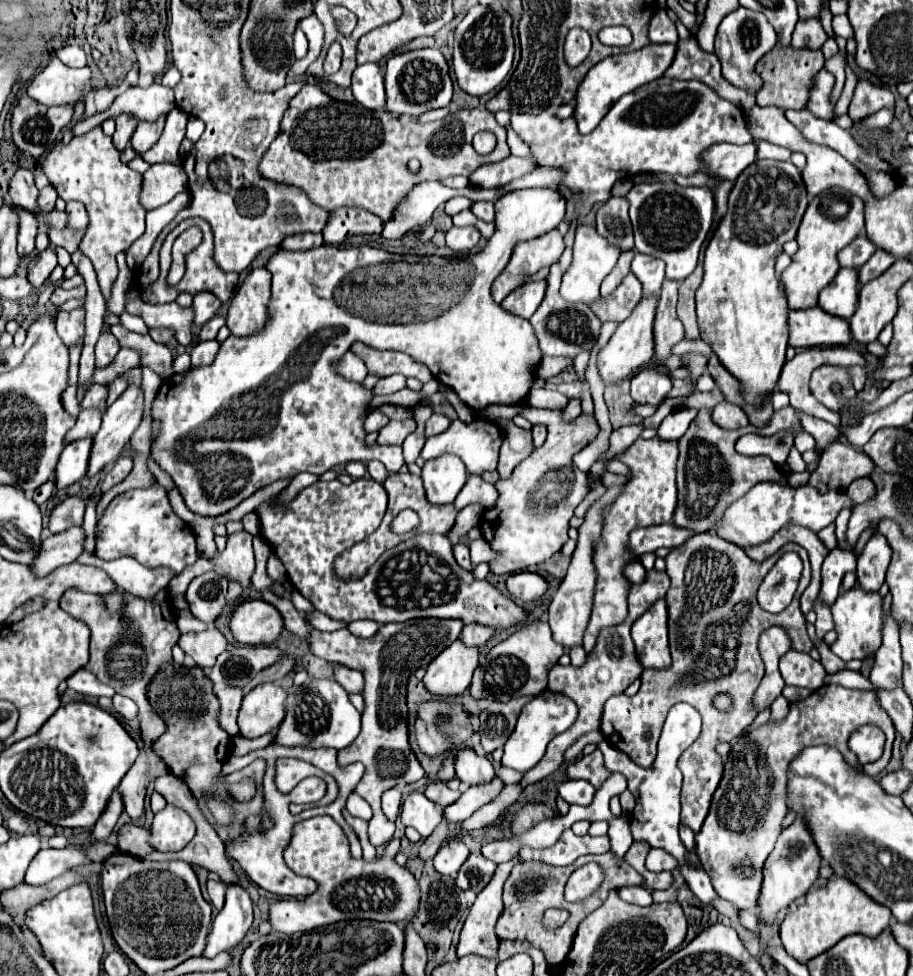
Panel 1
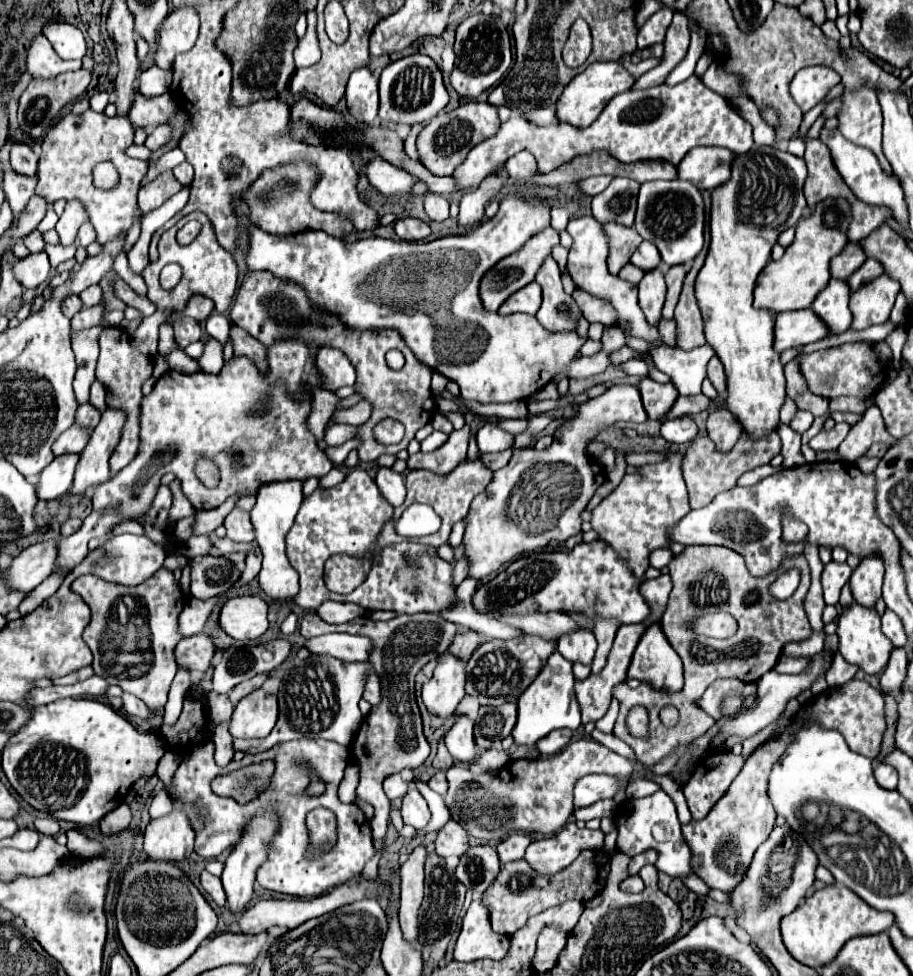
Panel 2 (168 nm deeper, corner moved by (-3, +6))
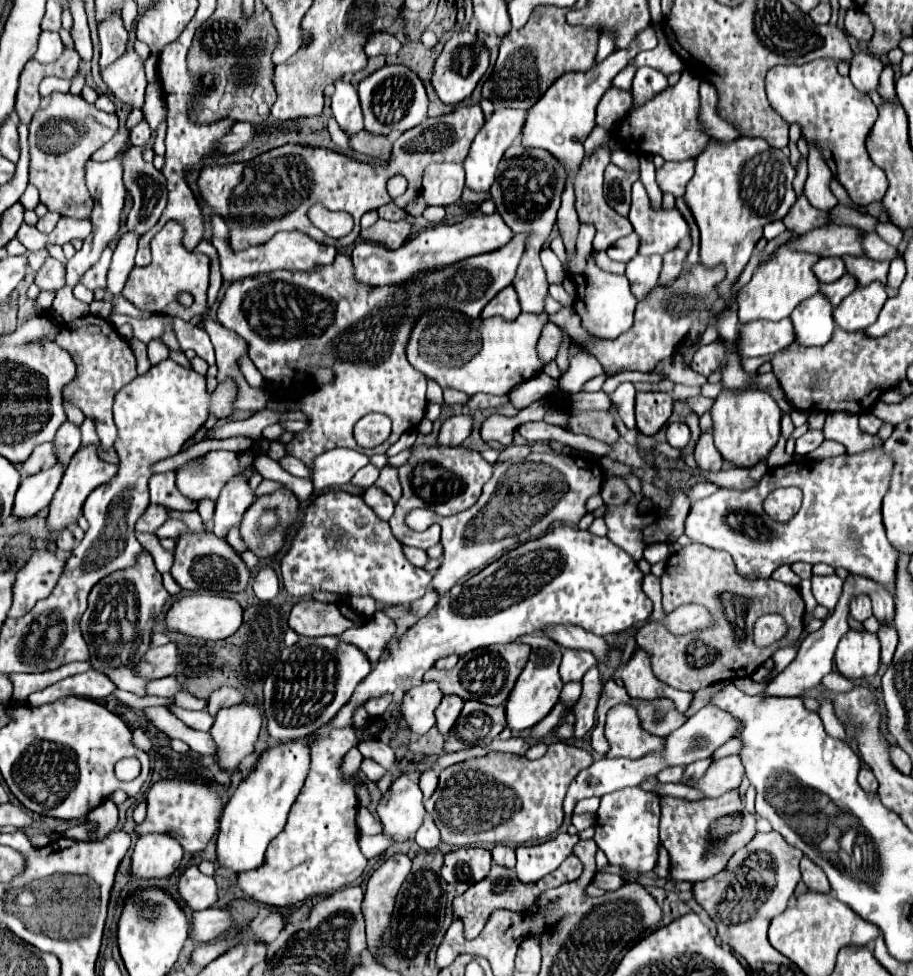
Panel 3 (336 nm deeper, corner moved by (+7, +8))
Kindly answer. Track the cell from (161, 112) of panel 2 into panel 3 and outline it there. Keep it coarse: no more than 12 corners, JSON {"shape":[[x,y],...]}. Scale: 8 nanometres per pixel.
{"shape":[[128,47],[102,69],[104,83],[130,107],[144,105],[146,75]]}

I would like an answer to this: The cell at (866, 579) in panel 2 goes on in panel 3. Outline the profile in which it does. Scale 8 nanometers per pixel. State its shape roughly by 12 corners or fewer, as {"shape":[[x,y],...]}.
{"shape":[[866,595],[852,599],[850,617],[864,623],[872,617],[872,605]]}

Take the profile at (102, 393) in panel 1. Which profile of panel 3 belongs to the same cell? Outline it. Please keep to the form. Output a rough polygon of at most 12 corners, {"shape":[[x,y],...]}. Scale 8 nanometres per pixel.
{"shape":[[66,421],[52,445],[66,467],[80,449],[80,427]]}

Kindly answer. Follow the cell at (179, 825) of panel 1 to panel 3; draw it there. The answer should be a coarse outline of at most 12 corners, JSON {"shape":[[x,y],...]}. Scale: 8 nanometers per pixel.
{"shape":[[142,835],[134,879],[170,877],[182,847],[170,835]]}

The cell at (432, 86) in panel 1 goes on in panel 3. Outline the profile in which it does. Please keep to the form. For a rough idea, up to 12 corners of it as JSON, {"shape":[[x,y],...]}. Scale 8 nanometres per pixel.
{"shape":[[404,65],[360,81],[364,131],[404,133],[426,119],[426,89]]}

